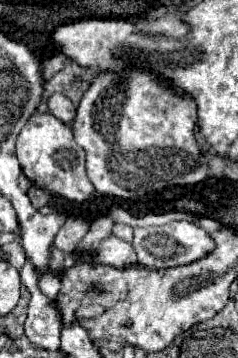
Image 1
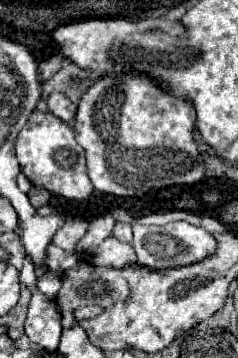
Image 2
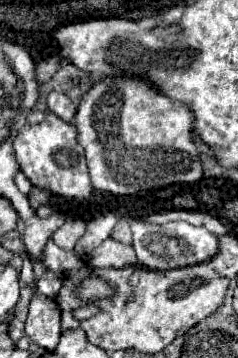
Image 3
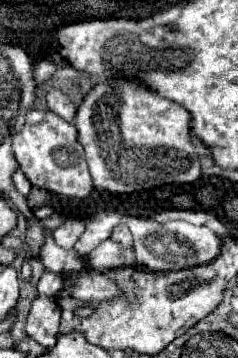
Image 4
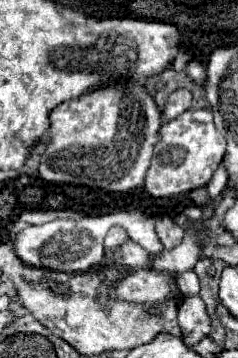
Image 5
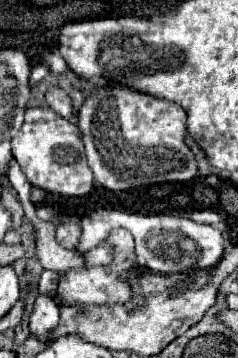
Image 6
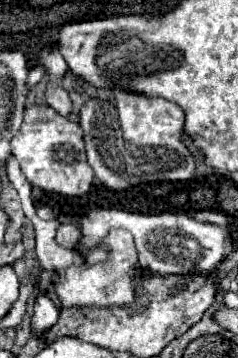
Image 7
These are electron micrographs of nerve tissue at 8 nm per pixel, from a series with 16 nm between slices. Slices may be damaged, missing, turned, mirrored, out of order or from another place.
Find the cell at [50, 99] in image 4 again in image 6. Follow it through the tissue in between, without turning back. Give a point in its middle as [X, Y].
[58, 99]

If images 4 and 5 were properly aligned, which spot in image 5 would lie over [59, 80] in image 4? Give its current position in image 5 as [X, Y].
[178, 80]

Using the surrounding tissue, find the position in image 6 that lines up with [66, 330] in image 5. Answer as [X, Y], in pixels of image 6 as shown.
[171, 330]

